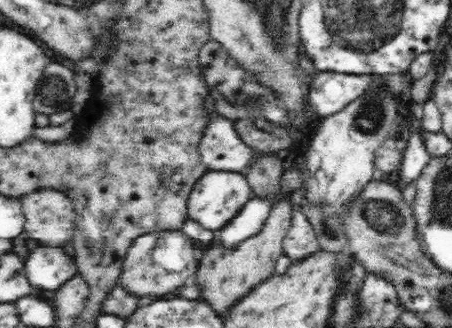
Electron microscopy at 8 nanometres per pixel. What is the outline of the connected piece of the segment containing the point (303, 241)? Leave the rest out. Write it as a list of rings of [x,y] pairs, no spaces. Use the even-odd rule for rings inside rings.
[[[294,204],[293,208],[291,227],[284,237],[282,248],[284,255],[293,261],[299,261],[318,251],[318,241],[312,225],[300,211],[301,206]]]

